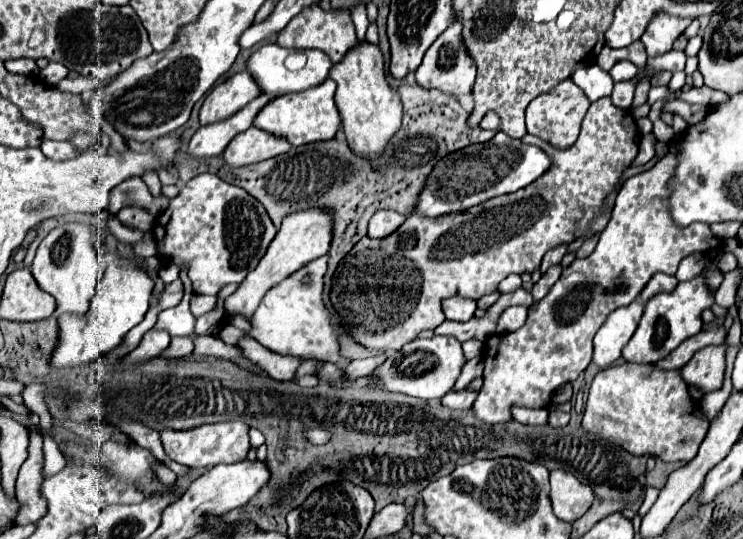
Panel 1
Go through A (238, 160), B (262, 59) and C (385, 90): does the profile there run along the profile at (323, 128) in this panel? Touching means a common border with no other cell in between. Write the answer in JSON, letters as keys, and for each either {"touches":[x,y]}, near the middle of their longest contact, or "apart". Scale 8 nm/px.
{"A":{"touches":[273,134]},"B":{"touches":[305,89]},"C":{"touches":[334,99]}}

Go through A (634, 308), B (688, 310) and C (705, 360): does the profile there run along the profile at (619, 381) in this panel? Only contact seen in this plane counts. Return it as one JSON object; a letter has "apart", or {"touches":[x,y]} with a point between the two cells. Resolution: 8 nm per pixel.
{"A":{"touches":[610,366]},"B":{"touches":[640,364]},"C":{"touches":[683,378]}}

